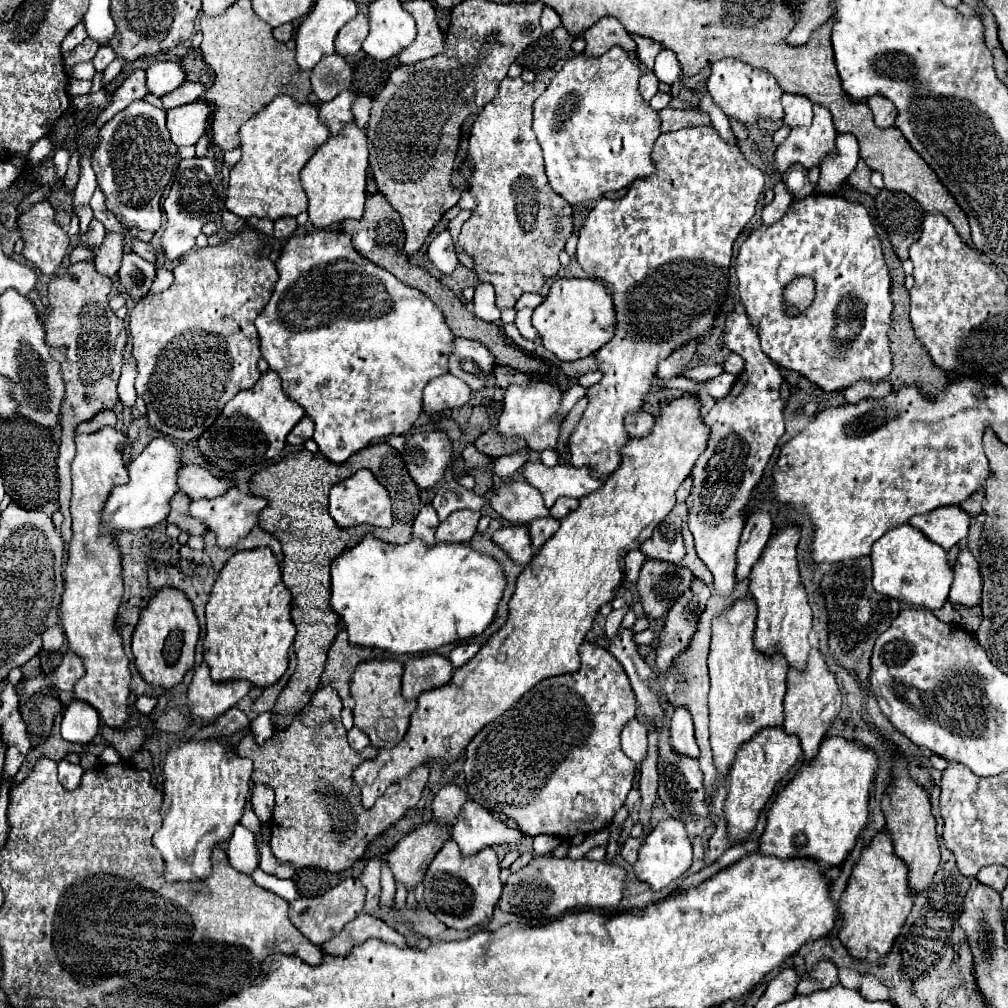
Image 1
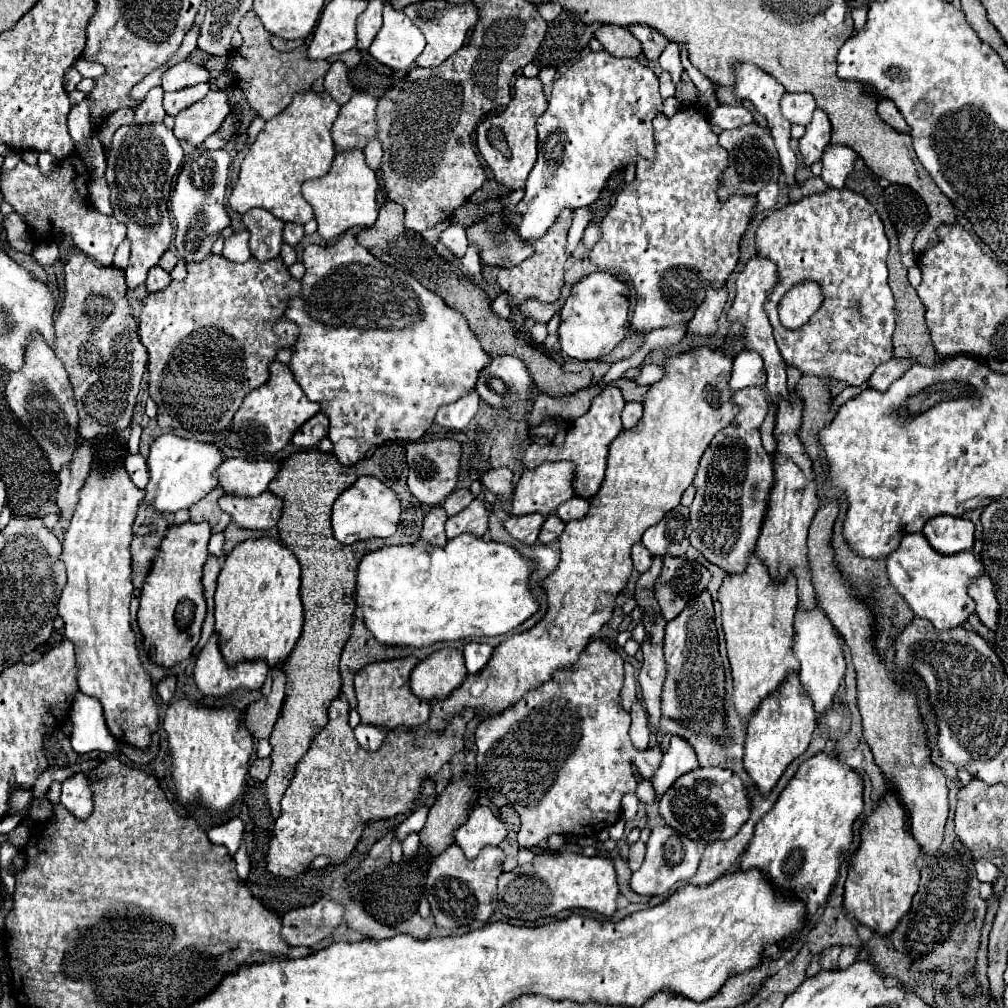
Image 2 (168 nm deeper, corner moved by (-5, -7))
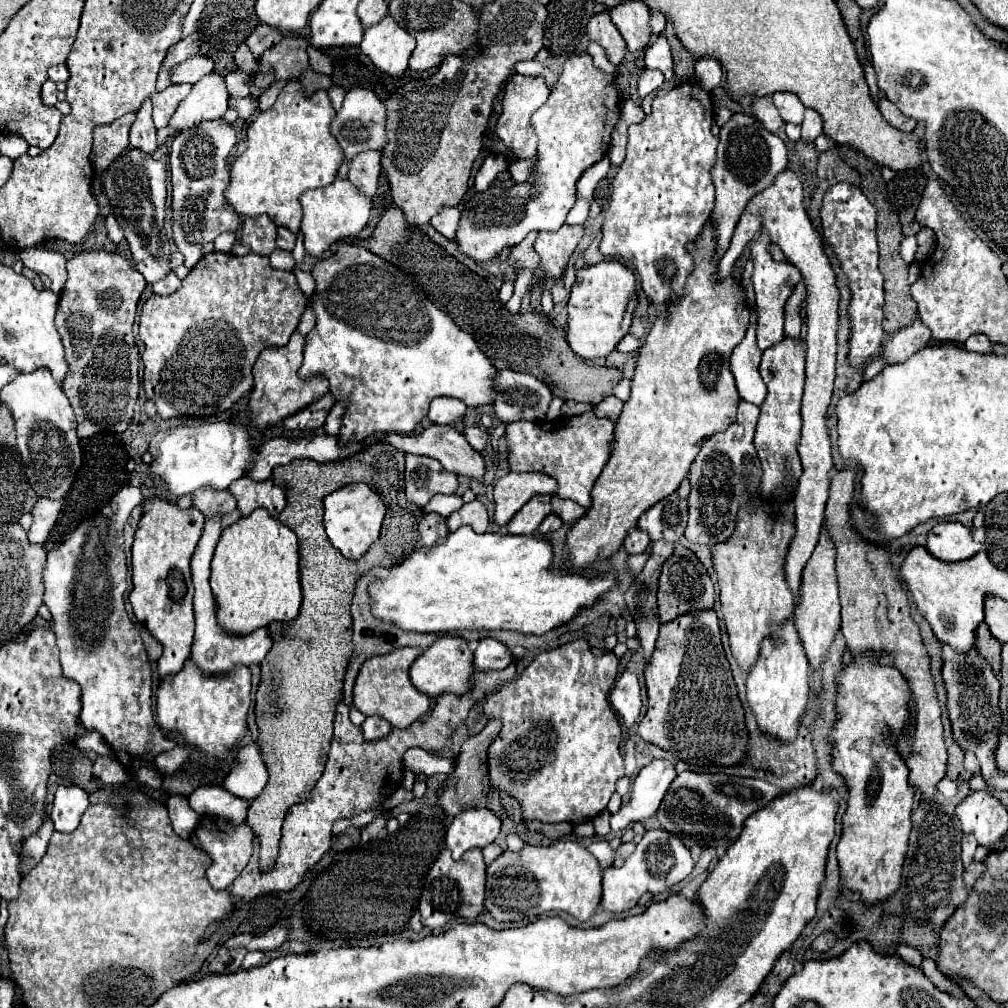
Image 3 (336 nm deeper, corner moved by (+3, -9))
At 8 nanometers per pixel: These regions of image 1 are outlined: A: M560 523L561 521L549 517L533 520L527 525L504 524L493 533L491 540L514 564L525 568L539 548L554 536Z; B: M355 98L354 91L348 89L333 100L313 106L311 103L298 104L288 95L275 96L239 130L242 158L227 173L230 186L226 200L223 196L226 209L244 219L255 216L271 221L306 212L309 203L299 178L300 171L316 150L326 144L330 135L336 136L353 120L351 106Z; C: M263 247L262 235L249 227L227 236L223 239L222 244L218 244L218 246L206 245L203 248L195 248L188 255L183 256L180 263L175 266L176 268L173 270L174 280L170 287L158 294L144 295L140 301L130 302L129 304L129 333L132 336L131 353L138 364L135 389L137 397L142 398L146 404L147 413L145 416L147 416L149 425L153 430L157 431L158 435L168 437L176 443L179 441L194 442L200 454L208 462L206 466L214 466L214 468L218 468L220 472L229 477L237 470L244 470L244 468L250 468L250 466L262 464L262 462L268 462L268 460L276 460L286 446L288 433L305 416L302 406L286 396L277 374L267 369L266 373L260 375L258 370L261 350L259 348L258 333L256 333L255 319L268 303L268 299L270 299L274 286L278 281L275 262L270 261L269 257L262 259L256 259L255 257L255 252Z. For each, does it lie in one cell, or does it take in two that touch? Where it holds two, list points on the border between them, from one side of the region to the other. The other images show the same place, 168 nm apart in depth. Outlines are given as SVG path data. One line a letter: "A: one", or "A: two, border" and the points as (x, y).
A: two, border (527, 524), (529, 540), (531, 546), (536, 551)
B: two, border (318, 106), (318, 119), (328, 129), (330, 134)
C: two, border (260, 375), (250, 387), (238, 391), (223, 406), (213, 422), (193, 441)

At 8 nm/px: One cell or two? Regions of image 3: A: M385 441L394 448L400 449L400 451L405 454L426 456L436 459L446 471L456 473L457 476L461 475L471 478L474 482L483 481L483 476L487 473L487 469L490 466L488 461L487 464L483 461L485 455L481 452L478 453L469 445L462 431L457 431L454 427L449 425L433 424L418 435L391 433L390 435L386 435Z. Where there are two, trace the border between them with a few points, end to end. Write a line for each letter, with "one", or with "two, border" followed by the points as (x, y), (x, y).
A: one

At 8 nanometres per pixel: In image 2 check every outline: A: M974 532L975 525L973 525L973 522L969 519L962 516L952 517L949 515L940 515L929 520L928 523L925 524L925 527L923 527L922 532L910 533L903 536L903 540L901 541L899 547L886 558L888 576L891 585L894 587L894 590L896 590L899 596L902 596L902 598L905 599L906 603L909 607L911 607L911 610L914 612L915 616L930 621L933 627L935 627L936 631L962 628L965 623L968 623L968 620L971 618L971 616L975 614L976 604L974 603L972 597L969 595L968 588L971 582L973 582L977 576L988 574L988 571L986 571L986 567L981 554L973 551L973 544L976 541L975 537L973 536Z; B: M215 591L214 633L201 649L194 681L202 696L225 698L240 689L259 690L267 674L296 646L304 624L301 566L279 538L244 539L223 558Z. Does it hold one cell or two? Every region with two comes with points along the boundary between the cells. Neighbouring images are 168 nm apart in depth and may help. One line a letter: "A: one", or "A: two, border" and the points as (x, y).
A: two, border (922, 532), (928, 543), (935, 550), (943, 554), (954, 554), (961, 550), (972, 548)
B: two, border (215, 631), (220, 653), (230, 665), (234, 665), (239, 661), (261, 658), (272, 669)

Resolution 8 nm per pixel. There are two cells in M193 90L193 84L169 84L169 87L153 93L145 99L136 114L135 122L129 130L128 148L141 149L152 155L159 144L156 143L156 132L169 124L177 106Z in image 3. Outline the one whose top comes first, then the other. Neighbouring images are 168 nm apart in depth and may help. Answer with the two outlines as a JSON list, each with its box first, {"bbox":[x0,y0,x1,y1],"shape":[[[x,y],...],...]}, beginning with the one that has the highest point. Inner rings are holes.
[{"bbox":[150,84,193,129],"shape":[[[169,84],[169,87],[153,93],[150,97],[153,105],[153,121],[155,128],[162,129],[169,124],[177,106],[185,100],[193,90],[193,84]]]},{"bbox":[128,98,159,155],"shape":[[[150,98],[145,99],[136,114],[135,122],[129,130],[128,148],[141,149],[152,155],[159,144],[156,143],[156,132],[153,121],[153,105]]]}]

